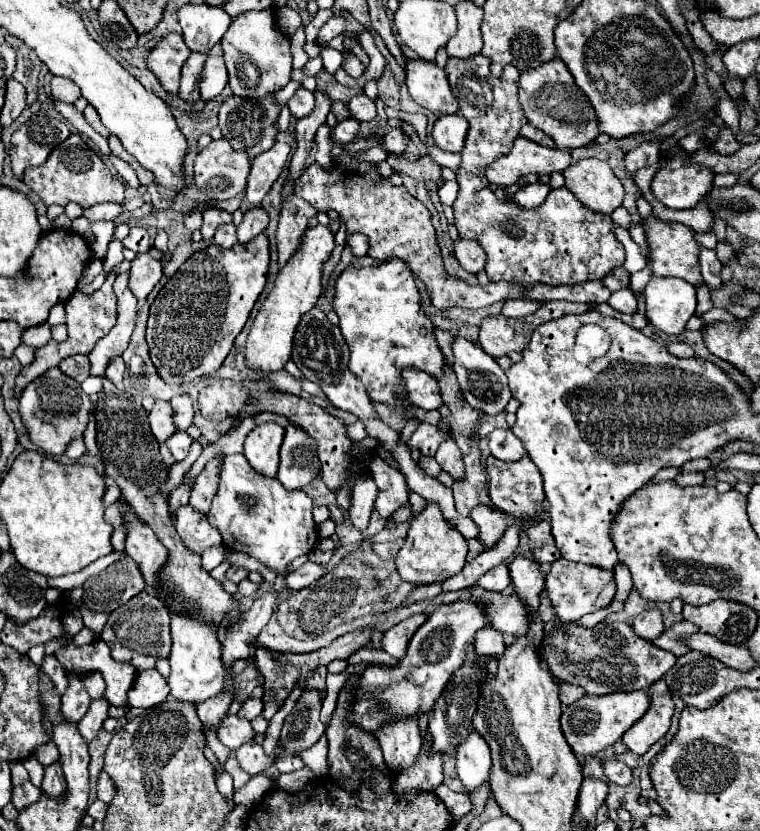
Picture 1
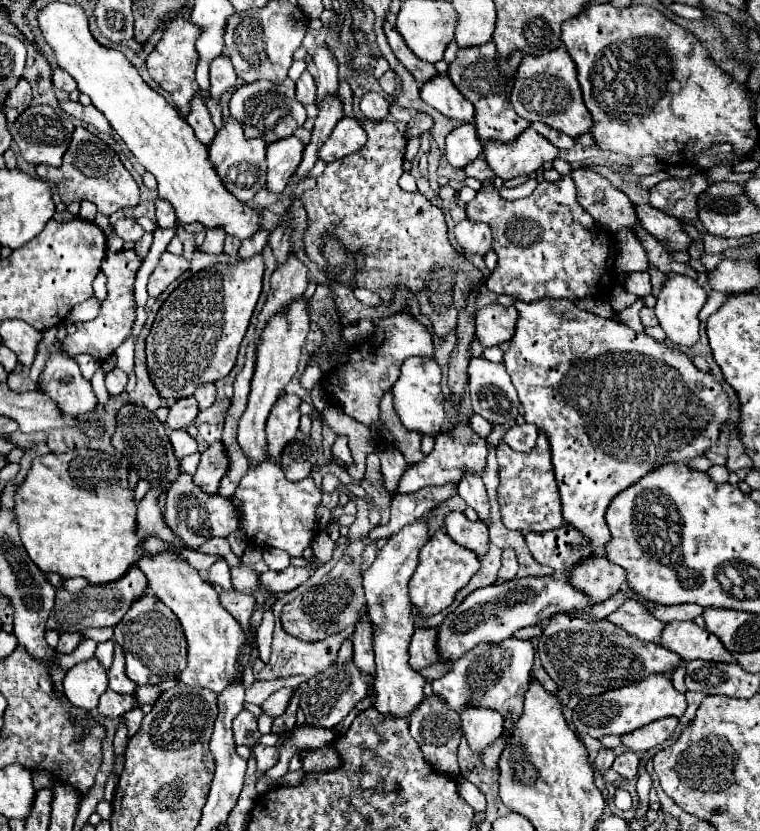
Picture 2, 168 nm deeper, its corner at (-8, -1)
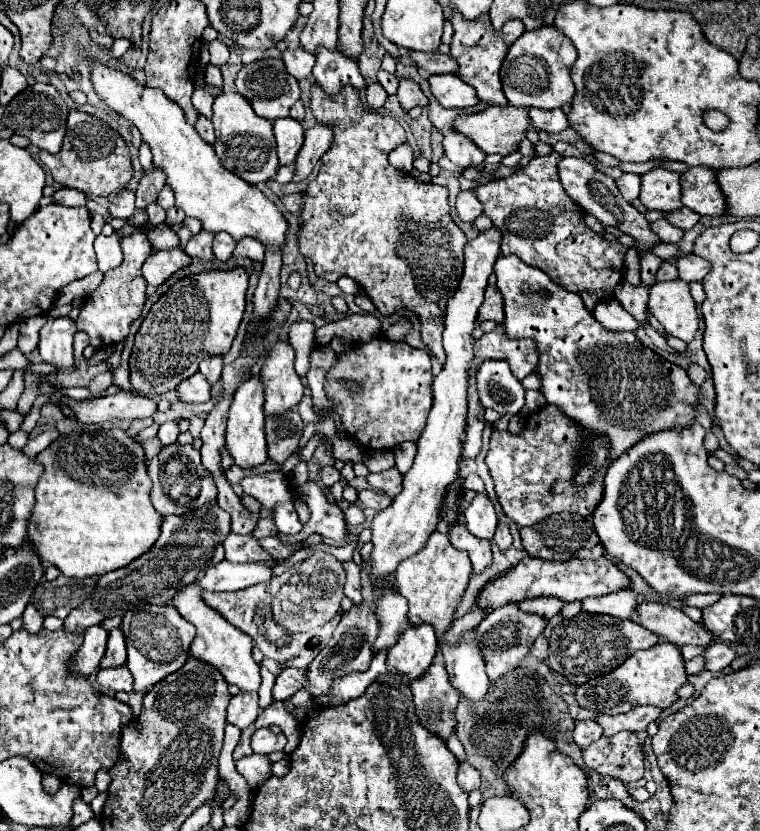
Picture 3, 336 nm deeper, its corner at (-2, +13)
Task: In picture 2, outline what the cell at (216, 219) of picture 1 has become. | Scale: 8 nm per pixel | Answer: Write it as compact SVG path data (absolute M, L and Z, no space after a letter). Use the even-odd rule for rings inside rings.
M221 228L207 230L207 238L205 238L203 246L199 246L199 250L205 254L221 254L223 252L223 240L225 240L225 232Z

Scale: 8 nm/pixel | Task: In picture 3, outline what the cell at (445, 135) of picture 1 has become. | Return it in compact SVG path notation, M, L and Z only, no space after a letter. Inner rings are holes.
M447 128L443 132L443 148L445 156L459 168L479 166L485 160L485 152L455 128Z

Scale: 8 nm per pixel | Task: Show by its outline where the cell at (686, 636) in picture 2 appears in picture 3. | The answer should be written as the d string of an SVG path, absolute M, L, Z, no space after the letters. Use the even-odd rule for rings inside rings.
M641 602L633 620L643 628L655 632L661 640L667 640L679 648L685 644L707 648L711 646L711 642L715 642L711 632L707 632L701 622L693 622L683 614L683 610L669 604Z

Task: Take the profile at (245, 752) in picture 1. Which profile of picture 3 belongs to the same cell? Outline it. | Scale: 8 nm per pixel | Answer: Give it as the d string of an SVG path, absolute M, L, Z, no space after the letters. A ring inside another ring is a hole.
M259 728L251 736L251 748L257 754L271 754L277 750L285 748L285 736L283 734L273 734L269 728Z

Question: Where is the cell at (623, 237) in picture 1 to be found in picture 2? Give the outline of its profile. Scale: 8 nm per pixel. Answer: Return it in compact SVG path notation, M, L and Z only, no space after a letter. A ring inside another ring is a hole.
M671 274L669 280L665 282L661 294L657 296L657 304L655 304L655 312L659 318L659 326L665 330L667 338L673 344L679 346L693 346L695 342L699 342L699 310L703 308L707 298L707 292L691 278L687 276L679 276L679 274Z

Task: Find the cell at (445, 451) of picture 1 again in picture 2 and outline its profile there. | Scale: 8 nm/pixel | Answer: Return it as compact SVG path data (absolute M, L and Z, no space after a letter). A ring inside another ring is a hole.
M465 474L465 478L461 480L461 484L457 486L459 496L467 502L467 506L475 508L475 512L479 514L479 522L489 524L489 498L483 486L481 476L477 474Z

